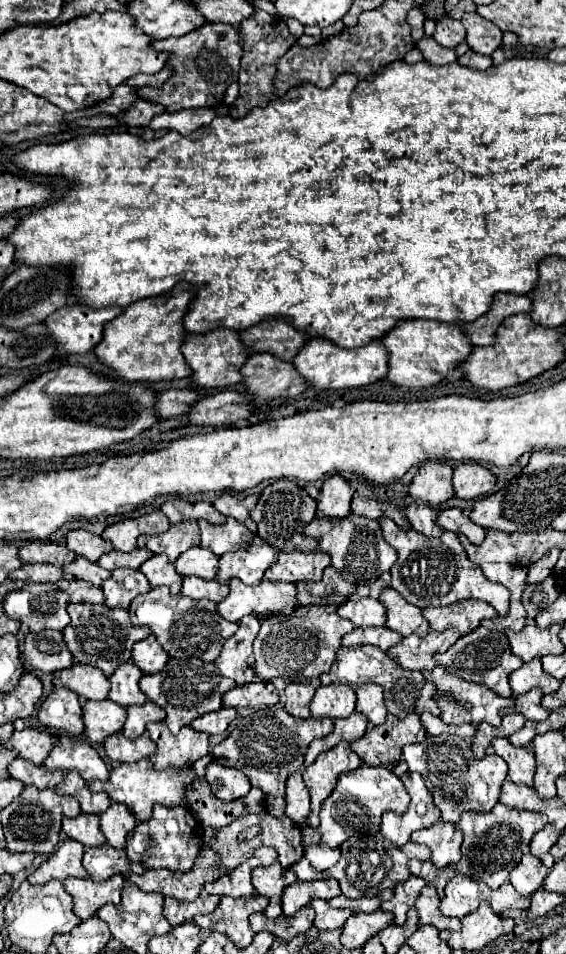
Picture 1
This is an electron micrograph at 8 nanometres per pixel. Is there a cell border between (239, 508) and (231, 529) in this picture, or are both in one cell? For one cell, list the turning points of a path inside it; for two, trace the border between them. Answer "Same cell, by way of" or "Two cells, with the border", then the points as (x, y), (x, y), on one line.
Two cells, with the border (226, 518), (234, 517), (243, 525), (246, 525), (249, 528), (249, 531), (252, 531), (253, 533)

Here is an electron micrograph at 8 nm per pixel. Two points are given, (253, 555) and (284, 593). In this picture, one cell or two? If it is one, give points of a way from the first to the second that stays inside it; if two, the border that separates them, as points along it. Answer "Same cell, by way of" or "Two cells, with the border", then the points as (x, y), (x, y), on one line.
Two cells, with the border (228, 584), (228, 582), (231, 579), (239, 578), (241, 579), (241, 581), (243, 581), (243, 583), (253, 586), (259, 584), (264, 578)

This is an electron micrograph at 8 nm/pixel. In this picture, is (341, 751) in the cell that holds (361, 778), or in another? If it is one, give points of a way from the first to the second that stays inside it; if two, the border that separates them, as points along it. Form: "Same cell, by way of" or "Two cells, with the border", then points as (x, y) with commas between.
Two cells, with the border (306, 827), (317, 828), (320, 825), (319, 813), (322, 802), (333, 792), (339, 777), (344, 772), (360, 768), (362, 764)

